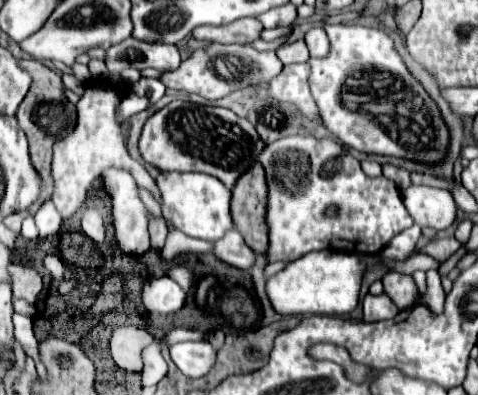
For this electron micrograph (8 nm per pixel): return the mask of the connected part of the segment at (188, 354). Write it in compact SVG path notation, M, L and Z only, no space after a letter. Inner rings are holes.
M187 340L171 346L171 358L185 376L201 378L213 368L217 352L207 340Z

